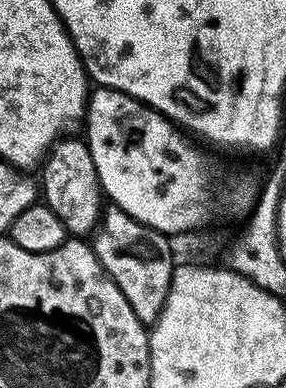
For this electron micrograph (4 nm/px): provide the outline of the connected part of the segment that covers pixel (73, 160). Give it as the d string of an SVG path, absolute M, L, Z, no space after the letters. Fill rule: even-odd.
M67 135L51 146L42 166L41 197L49 208L61 219L68 234L83 239L94 234L105 208L105 194L99 187L97 167L93 167L93 155L86 140Z

